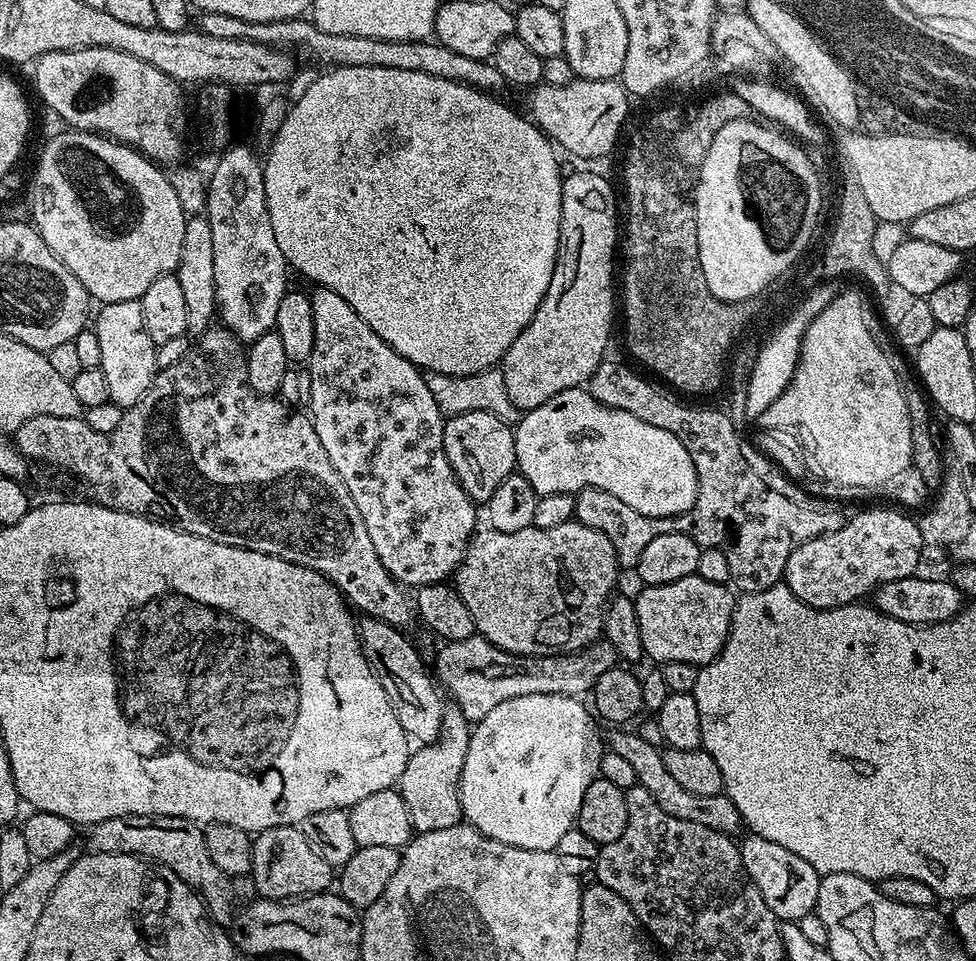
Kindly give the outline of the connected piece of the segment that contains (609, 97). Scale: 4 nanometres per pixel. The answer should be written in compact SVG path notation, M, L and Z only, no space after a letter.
M574 78L566 86L554 86L543 82L527 93L527 115L533 124L552 141L557 149L581 156L584 160L596 160L604 156L616 144L624 119L628 116L630 94L619 79L581 80Z

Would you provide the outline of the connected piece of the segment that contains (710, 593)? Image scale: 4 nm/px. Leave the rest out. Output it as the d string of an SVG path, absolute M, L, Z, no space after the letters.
M693 574L678 578L678 582L649 584L641 589L634 599L644 655L649 661L660 660L661 665L690 662L703 666L724 649L732 630L732 611L737 602L728 584L706 582L706 578Z

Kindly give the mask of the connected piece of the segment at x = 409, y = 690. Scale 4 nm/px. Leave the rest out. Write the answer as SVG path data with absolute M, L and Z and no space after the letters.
M361 619L358 631L364 656L368 659L368 665L376 671L378 682L382 682L382 690L386 690L390 698L398 714L398 722L402 722L402 730L420 744L436 743L442 730L445 701L440 700L441 689L429 665L428 668L424 665L419 650L404 637L405 633L401 629L395 628L393 624L387 624L384 620Z

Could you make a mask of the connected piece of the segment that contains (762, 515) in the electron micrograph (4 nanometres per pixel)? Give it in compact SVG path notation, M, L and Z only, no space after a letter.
M605 358L592 375L590 381L592 395L605 402L614 402L615 407L622 408L630 414L650 422L650 426L658 426L662 430L673 432L686 446L686 450L694 462L694 470L698 474L698 494L691 510L680 516L659 520L653 516L638 514L638 510L630 510L630 506L626 506L626 502L614 498L614 494L610 494L606 490L584 488L575 493L575 519L579 520L581 524L590 526L590 530L602 530L602 534L606 534L606 538L610 538L621 569L635 569L637 562L642 558L642 550L646 550L646 546L650 546L650 542L654 542L654 538L658 538L658 534L684 532L690 538L694 538L694 542L701 548L717 548L722 550L722 554L726 554L726 562L730 562L732 571L731 583L737 589L740 587L741 593L761 592L783 581L786 562L796 545L815 536L821 536L823 532L833 532L842 527L846 519L846 512L843 512L834 501L819 500L814 494L807 494L803 499L795 500L767 484L767 481L763 480L758 470L755 469L750 450L744 446L744 440L740 437L735 422L726 413L719 412L716 408L699 408L696 405L699 403L681 398L673 389L649 378L643 371L633 367L631 363L628 364L623 364L620 360Z

